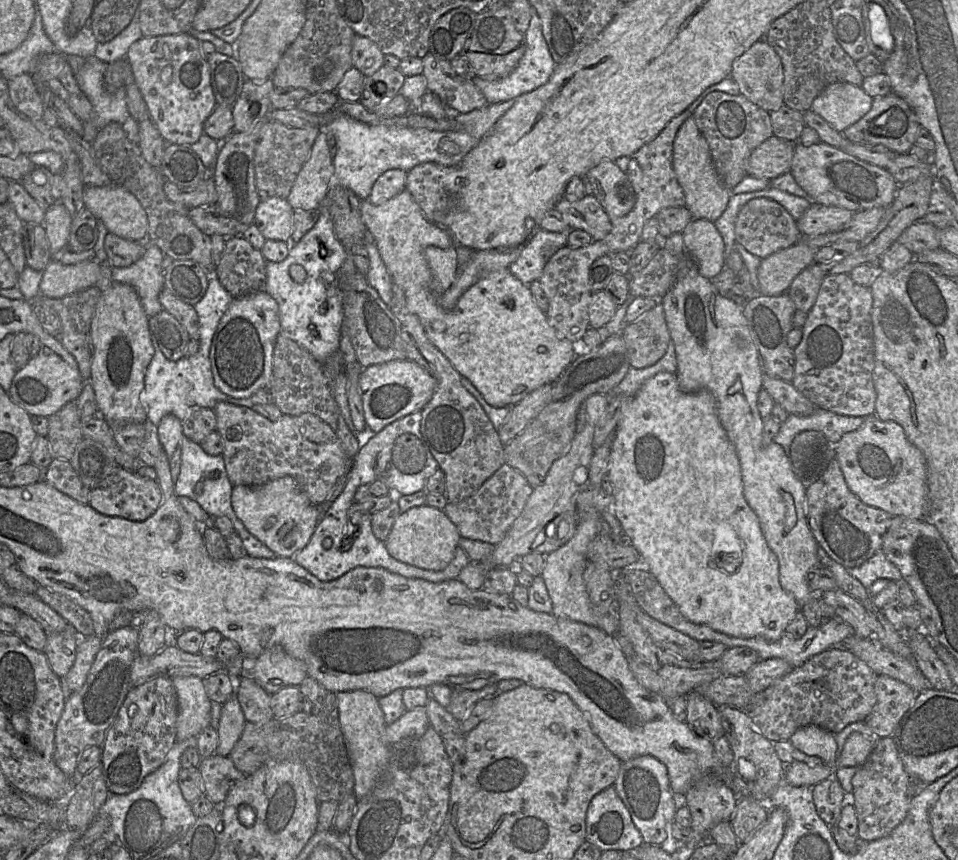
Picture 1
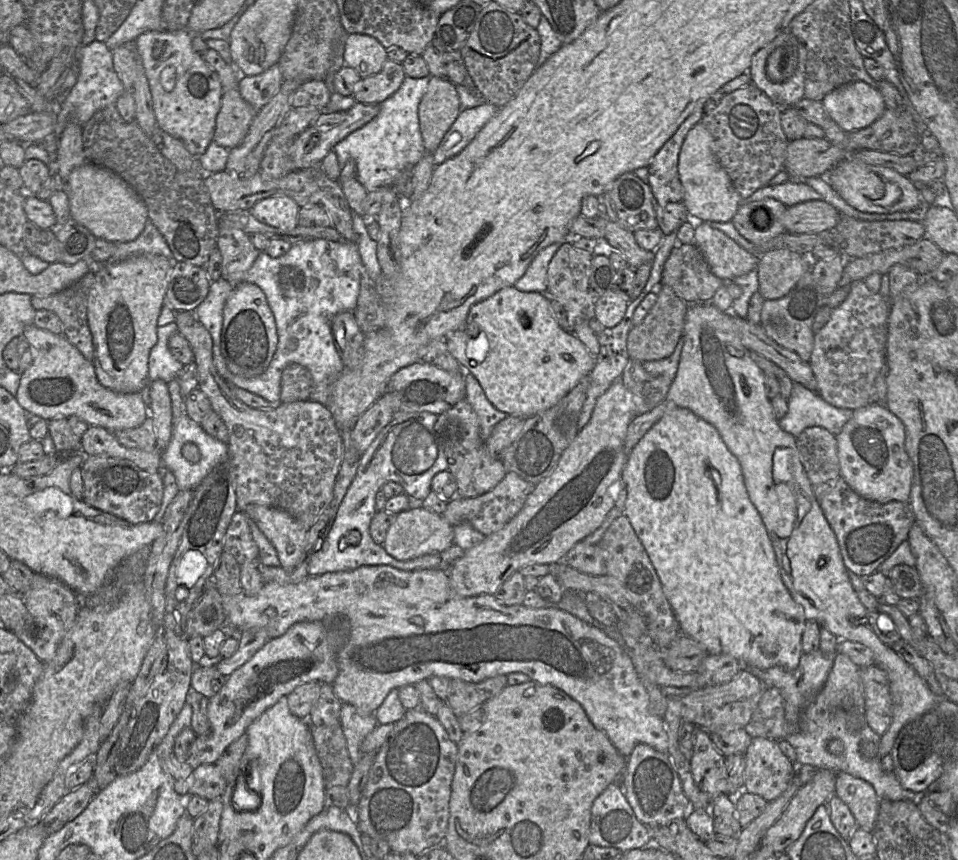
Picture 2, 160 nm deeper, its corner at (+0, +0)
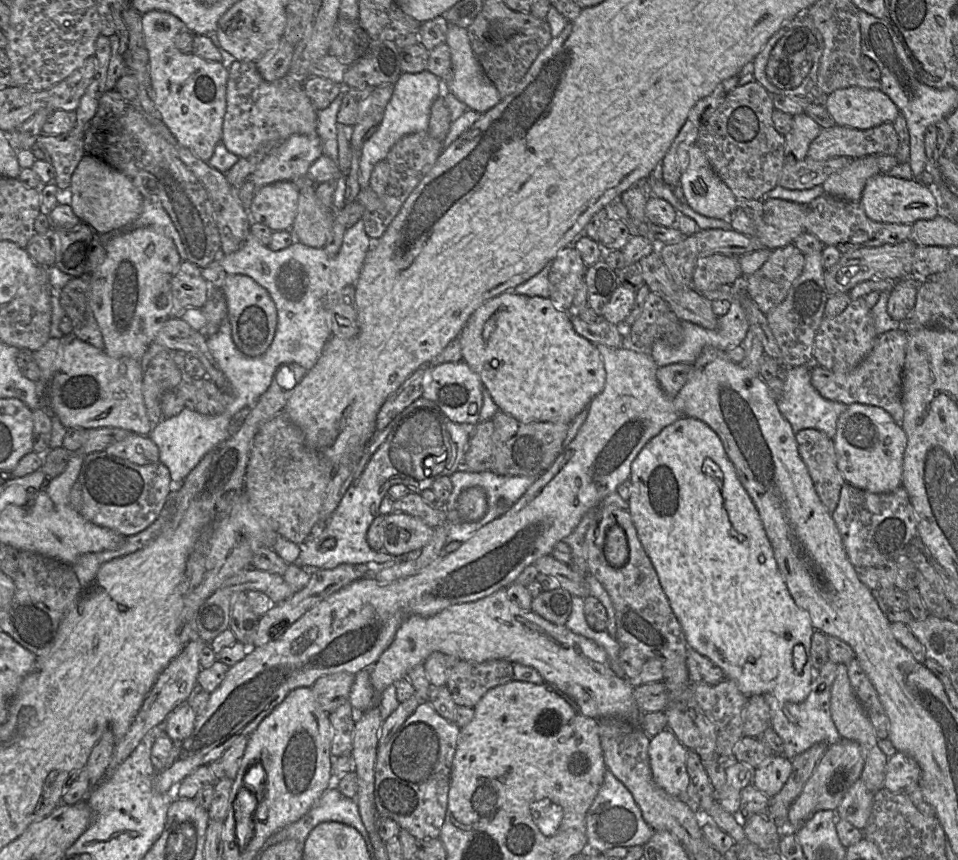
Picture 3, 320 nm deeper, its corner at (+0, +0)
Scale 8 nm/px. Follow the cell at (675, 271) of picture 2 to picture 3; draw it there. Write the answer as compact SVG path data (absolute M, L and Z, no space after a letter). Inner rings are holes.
M714 254L698 259L692 277L692 287L699 293L718 285L732 285L742 276L738 256Z

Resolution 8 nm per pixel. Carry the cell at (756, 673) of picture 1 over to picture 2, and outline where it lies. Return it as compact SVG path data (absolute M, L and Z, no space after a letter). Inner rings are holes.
M742 669L729 682L713 686L704 686L682 698L681 718L712 732L731 731L745 728L752 718L762 694L767 686L749 669Z

